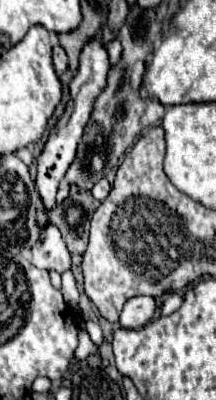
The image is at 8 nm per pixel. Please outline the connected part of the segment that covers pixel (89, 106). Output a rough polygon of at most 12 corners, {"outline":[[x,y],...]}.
{"outline":[[100,38],[80,54],[70,102],[38,158],[36,186],[46,208],[106,88]]}

